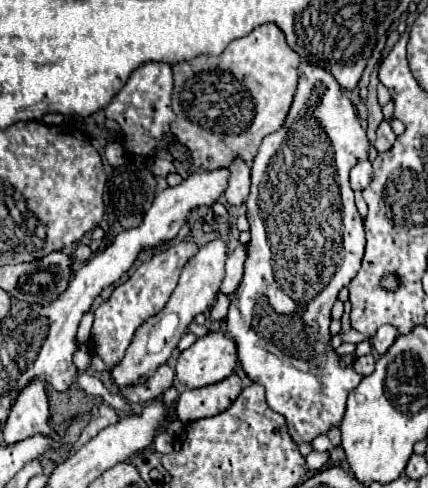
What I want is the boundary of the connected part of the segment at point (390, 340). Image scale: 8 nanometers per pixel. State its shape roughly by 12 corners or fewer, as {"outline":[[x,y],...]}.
{"outline":[[392,326],[378,328],[372,338],[376,354],[386,354],[400,334]]}

